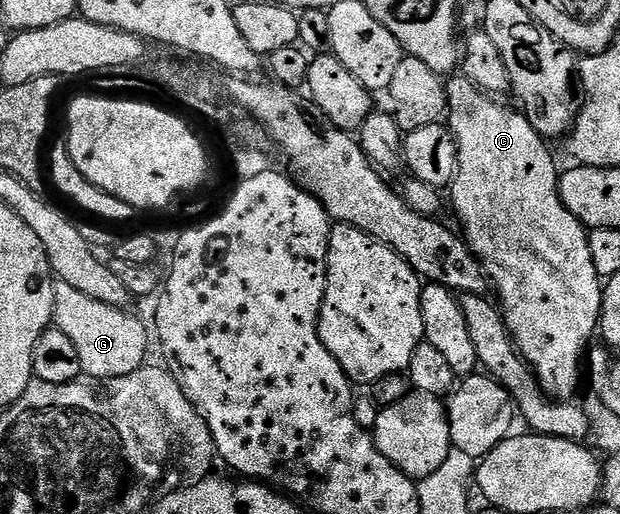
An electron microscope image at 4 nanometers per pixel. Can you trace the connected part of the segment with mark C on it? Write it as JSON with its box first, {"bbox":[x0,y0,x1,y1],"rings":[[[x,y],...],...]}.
{"bbox":[445,74,603,402],"rings":[[[461,74],[454,75],[448,81],[445,93],[449,99],[447,127],[453,134],[453,141],[457,143],[457,167],[451,185],[451,193],[453,192],[453,208],[457,211],[458,222],[461,223],[462,229],[460,228],[460,231],[463,233],[463,239],[477,256],[477,261],[484,266],[485,275],[489,277],[495,292],[497,288],[498,297],[496,296],[496,299],[499,301],[501,315],[505,317],[507,330],[511,334],[513,343],[517,346],[517,351],[529,363],[529,368],[536,376],[537,383],[541,385],[541,391],[557,402],[572,401],[581,380],[583,384],[583,361],[594,343],[594,341],[592,342],[593,336],[595,340],[598,335],[601,322],[603,278],[595,270],[595,262],[591,262],[589,232],[585,225],[579,222],[579,218],[575,218],[575,214],[571,214],[571,210],[567,210],[567,206],[563,206],[563,198],[559,187],[559,167],[557,168],[552,154],[549,153],[548,146],[545,145],[548,144],[546,137],[540,136],[535,130],[535,126],[531,126],[531,122],[525,117],[524,111],[518,110],[516,107],[514,107],[515,109],[508,108],[507,105],[501,104],[505,102],[500,99],[485,95]]]}

